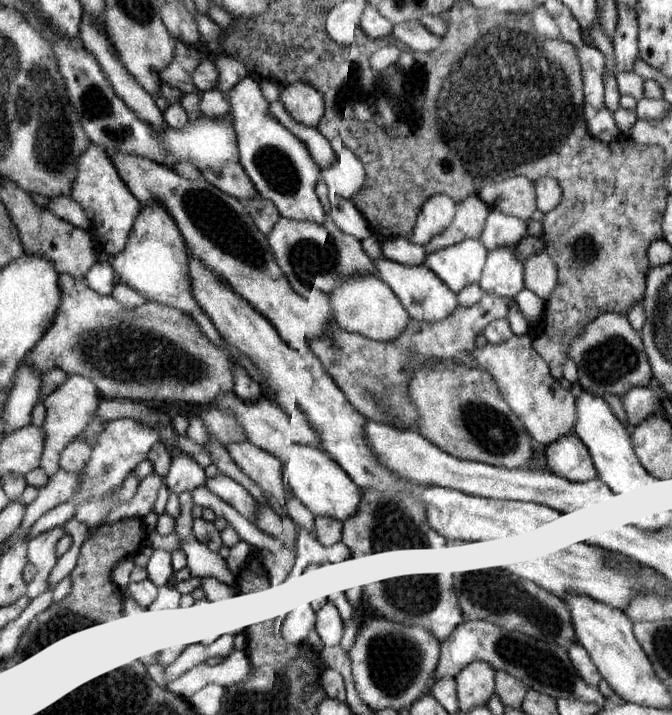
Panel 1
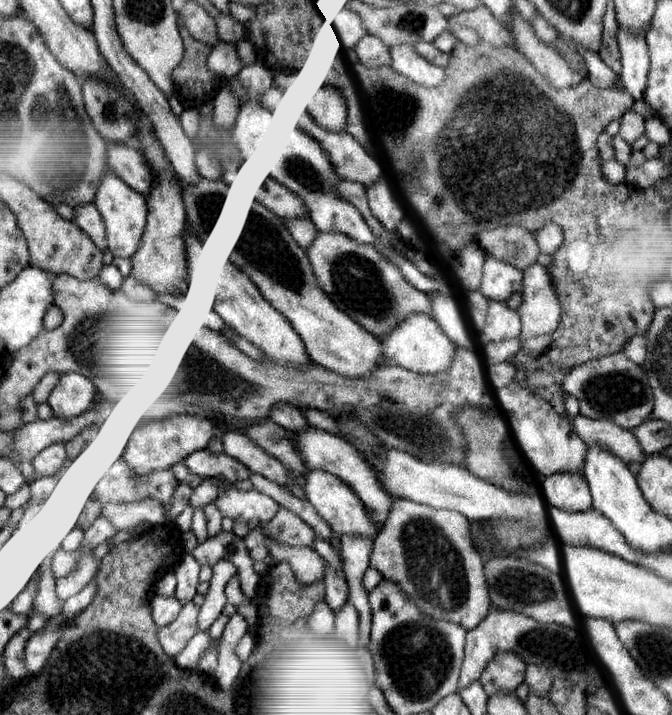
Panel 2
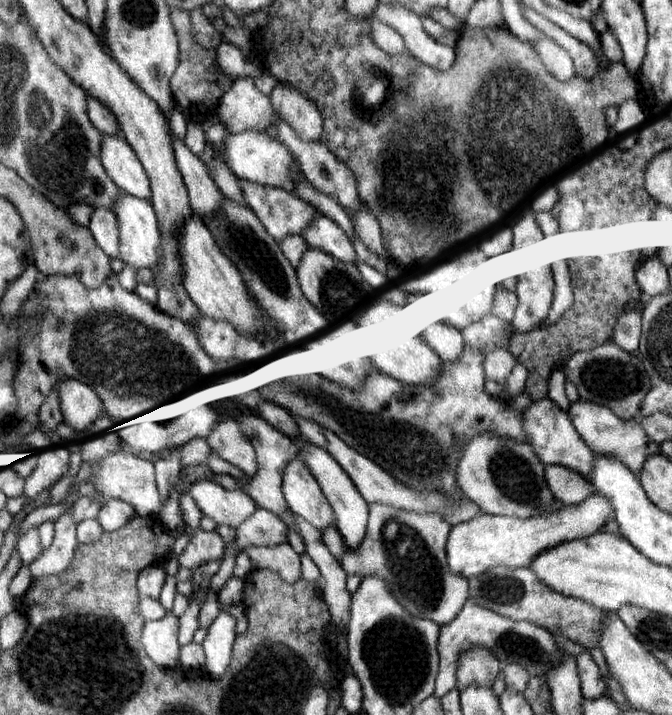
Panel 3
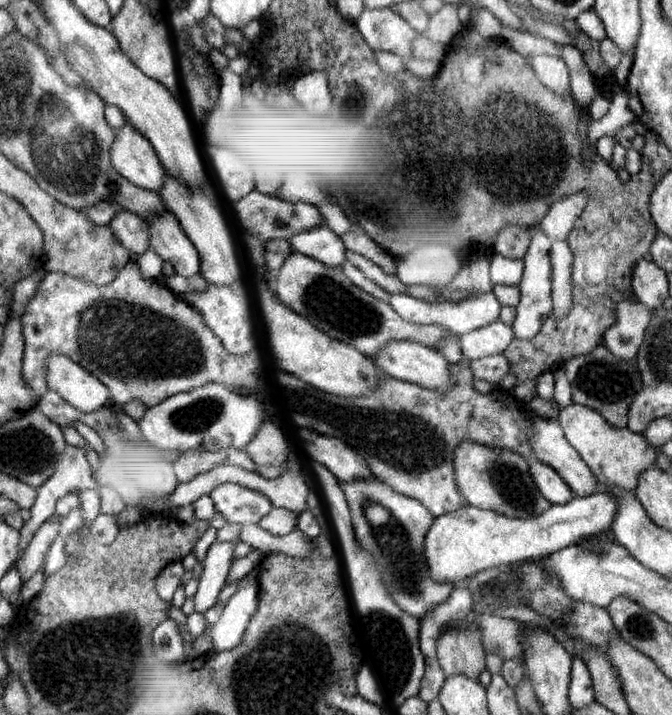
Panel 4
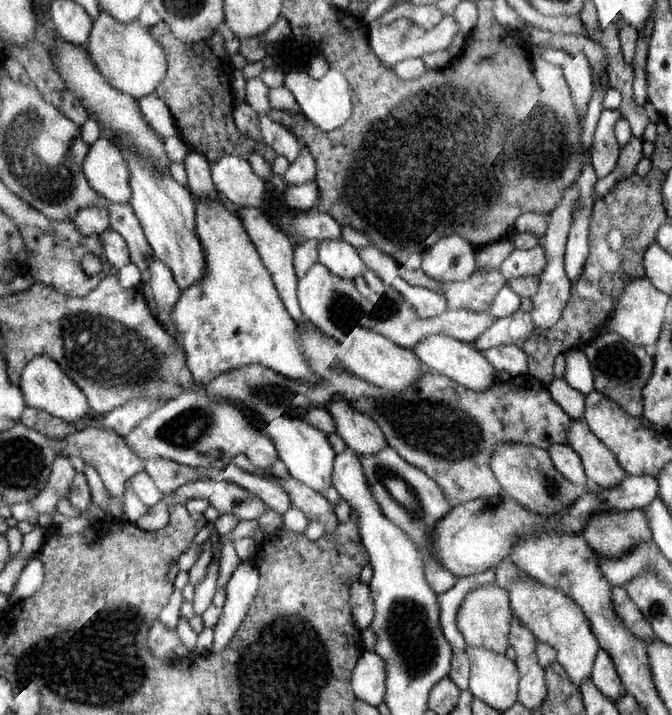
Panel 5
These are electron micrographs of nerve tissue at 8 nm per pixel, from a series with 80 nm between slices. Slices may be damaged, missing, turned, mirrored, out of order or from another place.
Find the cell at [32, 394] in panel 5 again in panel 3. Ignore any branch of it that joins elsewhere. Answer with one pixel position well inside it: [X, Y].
[79, 404]

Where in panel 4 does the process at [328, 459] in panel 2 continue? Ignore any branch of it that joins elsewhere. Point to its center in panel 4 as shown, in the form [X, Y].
[378, 645]

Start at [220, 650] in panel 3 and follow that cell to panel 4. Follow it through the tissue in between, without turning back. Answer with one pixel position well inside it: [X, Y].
[228, 633]

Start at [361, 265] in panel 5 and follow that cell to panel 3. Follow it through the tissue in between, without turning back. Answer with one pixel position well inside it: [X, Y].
[325, 234]

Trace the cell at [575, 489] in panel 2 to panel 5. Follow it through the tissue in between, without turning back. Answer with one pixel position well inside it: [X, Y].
[567, 460]

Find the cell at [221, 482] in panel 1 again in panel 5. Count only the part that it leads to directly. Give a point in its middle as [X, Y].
[227, 498]

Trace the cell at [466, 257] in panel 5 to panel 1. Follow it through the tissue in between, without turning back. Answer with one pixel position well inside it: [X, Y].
[437, 216]

